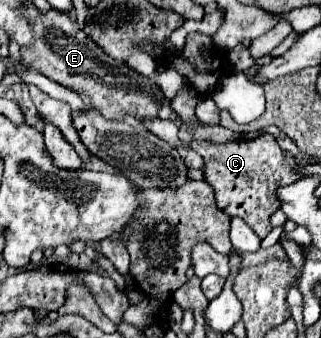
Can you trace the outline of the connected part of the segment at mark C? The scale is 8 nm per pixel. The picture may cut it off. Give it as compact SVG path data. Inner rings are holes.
M271 134L259 136L255 140L239 138L223 144L209 140L193 140L191 148L203 158L205 182L215 192L217 208L227 212L229 216L243 218L259 238L265 238L271 232L269 218L281 206L277 190L303 178L301 174L293 172L293 168L285 162L285 152L279 148L277 140Z

